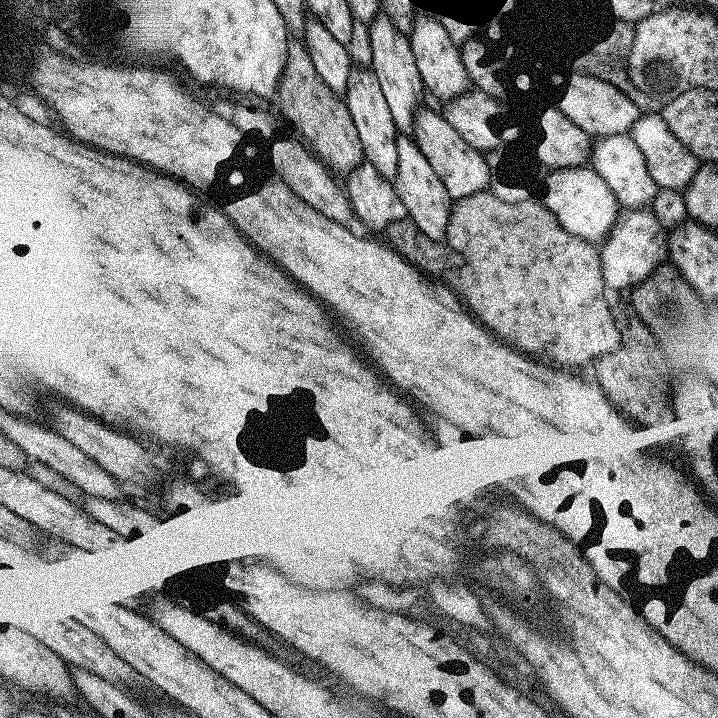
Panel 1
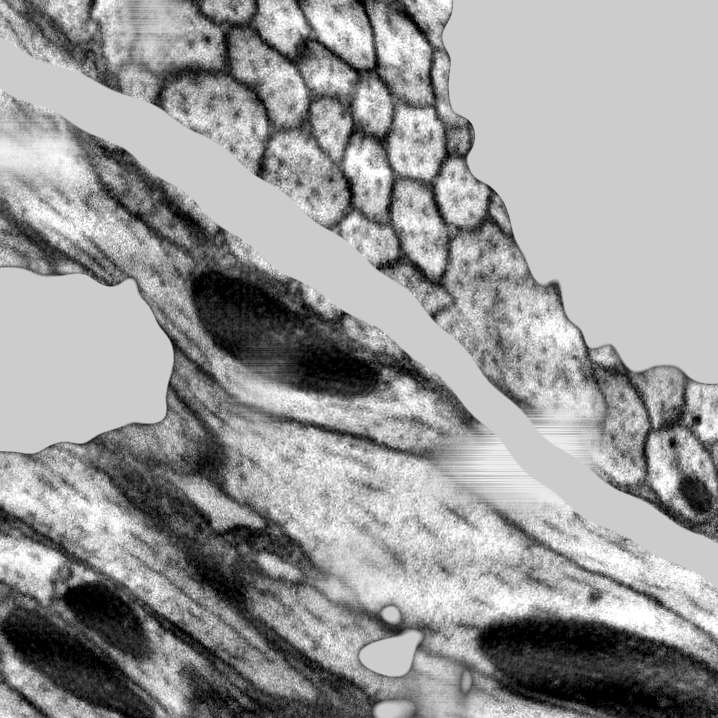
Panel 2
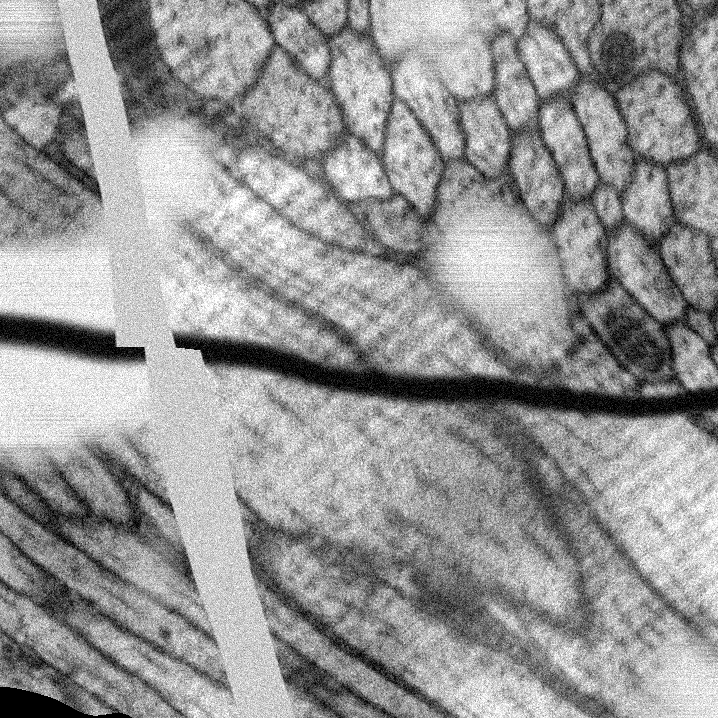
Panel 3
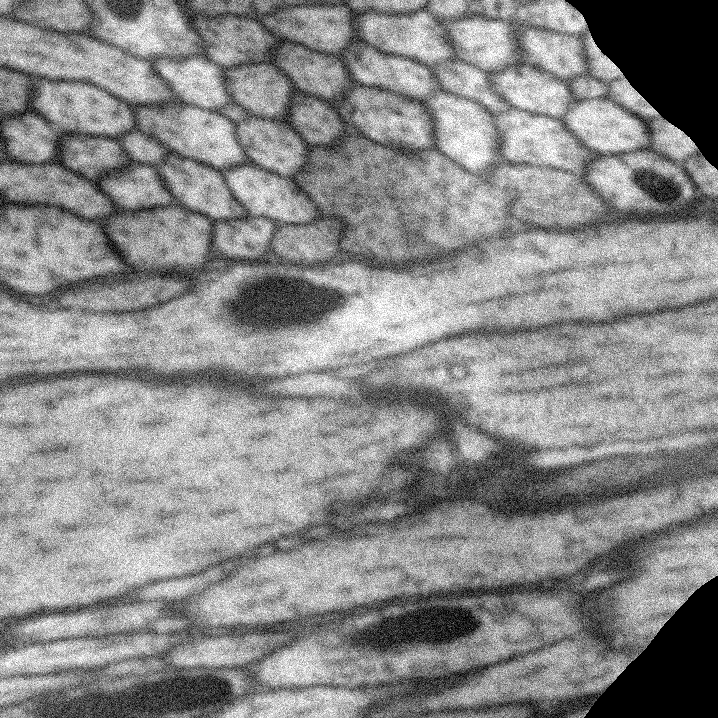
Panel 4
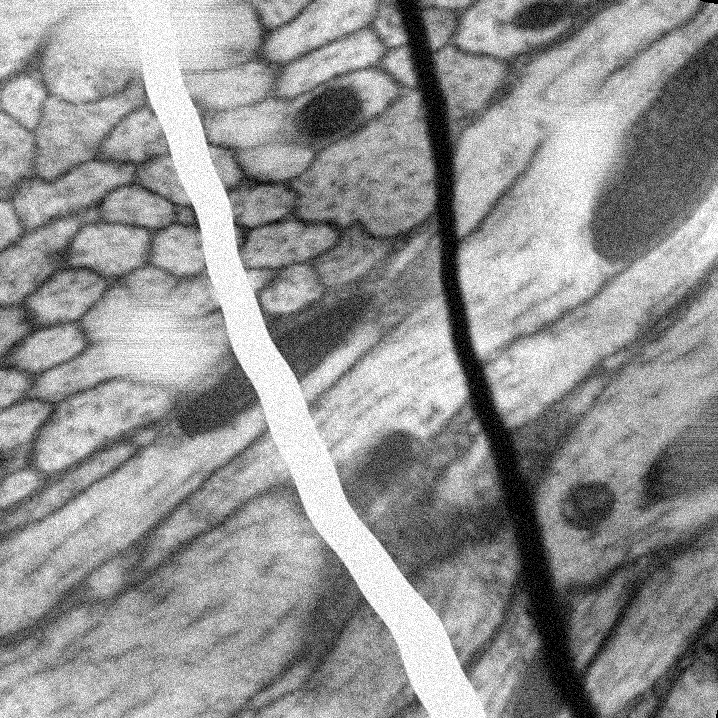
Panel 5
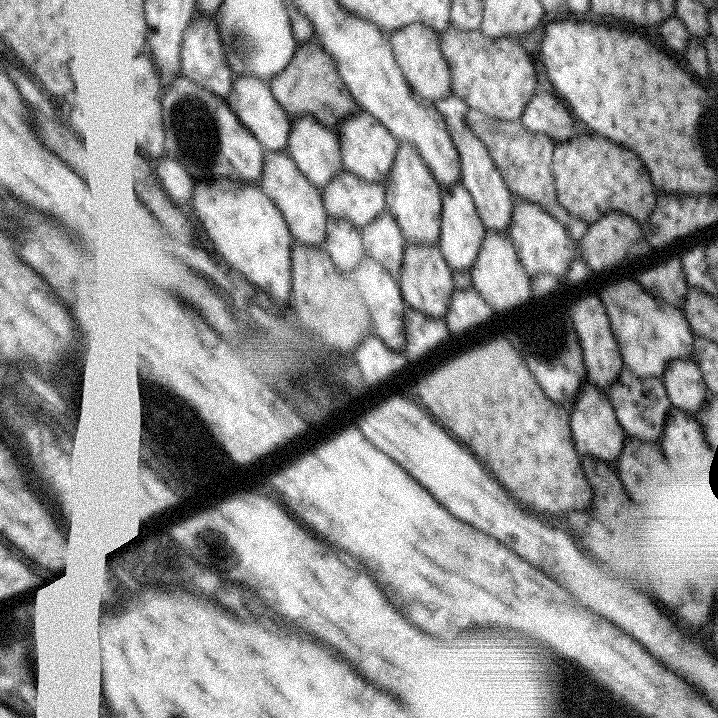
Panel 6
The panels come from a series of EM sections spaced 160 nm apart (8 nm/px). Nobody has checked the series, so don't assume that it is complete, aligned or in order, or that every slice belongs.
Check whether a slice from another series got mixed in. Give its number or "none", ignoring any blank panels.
none

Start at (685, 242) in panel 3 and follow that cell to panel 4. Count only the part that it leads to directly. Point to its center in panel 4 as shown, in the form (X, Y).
(562, 55)

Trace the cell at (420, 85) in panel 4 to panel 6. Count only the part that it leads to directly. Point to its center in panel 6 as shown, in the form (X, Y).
(603, 355)

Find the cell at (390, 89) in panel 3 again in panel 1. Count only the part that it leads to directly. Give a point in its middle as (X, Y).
(371, 112)

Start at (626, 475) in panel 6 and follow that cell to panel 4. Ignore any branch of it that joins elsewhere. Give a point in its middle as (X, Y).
(537, 139)

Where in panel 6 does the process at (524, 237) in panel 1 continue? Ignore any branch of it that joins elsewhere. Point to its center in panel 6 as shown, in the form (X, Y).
(471, 376)

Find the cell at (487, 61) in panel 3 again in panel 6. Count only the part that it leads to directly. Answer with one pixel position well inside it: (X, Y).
(500, 277)

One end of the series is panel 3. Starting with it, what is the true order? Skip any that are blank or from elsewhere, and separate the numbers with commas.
3, 1, 4, 2, 5, 6

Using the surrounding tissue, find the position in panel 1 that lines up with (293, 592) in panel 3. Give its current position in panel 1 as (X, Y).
(326, 651)

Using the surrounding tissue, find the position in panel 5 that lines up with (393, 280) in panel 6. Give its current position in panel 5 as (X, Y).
(197, 281)

